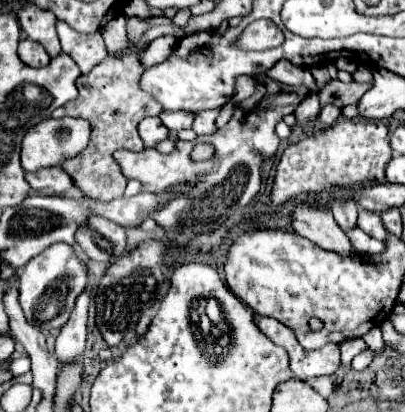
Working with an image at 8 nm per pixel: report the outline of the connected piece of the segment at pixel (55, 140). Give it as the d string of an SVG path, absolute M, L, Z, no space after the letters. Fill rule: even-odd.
M48 117L34 127L30 127L22 139L22 151L20 151L20 161L26 171L38 171L42 167L54 167L60 165L64 159L80 155L90 141L90 123L84 119L74 119L74 117L62 117L54 119Z

